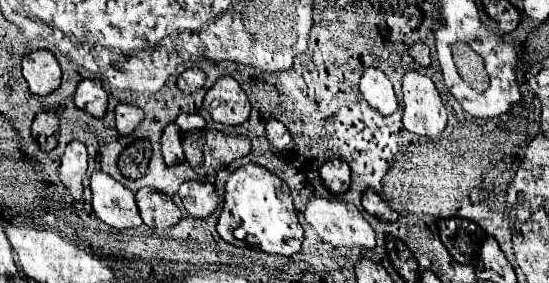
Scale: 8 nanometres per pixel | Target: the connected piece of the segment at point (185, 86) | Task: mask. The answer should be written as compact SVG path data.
M188 68L184 70L178 80L176 80L176 86L184 92L184 94L192 94L196 90L200 90L204 86L204 80L206 80L206 74L200 70L200 68Z

